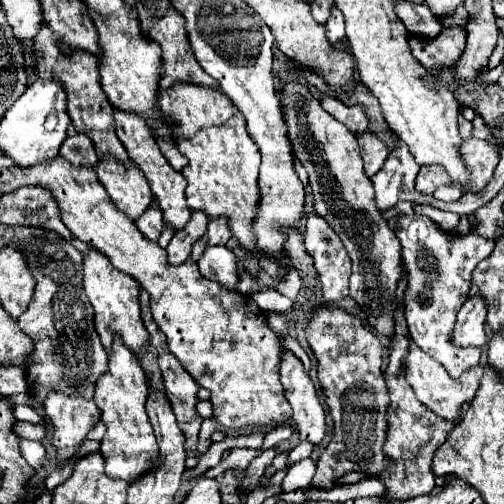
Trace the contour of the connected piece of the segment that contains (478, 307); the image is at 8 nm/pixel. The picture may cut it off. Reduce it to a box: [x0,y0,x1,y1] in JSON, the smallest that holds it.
[453,293,487,347]

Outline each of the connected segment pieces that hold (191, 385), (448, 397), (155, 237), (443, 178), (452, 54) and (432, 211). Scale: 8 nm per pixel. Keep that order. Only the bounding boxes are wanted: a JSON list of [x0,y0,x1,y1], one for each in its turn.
[[139,291,203,457],[405,341,483,421],[135,201,163,243],[415,165,453,195],[411,29,465,71],[413,204,460,232]]

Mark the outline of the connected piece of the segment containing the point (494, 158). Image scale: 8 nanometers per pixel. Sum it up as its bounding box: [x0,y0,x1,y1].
[459,139,499,193]

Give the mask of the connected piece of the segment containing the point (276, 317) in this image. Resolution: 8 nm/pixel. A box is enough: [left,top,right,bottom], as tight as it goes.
[267,313,287,333]

